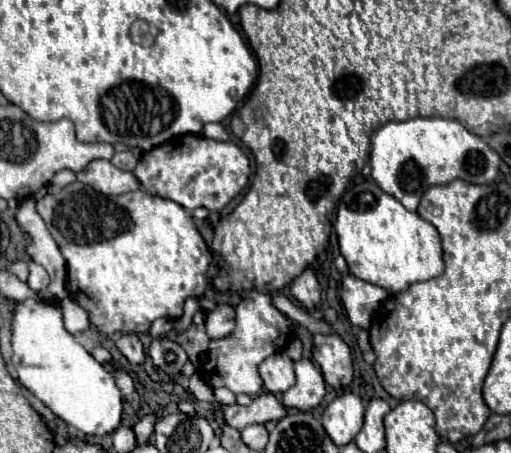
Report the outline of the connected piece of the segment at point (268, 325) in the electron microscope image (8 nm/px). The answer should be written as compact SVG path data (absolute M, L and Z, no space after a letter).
M254 292L254 296L246 296L235 308L235 312L236 322L234 332L232 332L228 338L212 340L212 342L210 342L208 360L206 360L204 366L200 368L200 374L202 374L202 378L206 380L206 384L208 384L210 388L220 388L220 386L224 386L224 388L232 390L234 394L244 392L244 394L248 394L248 396L258 396L260 390L262 390L262 378L260 378L260 374L258 374L258 364L260 364L264 358L268 358L270 354L280 352L280 350L284 348L284 342L288 342L288 340L292 338L292 330L294 330L294 328L292 328L292 324L286 320L286 316L284 316L280 310L276 310L276 308L272 306L270 296L260 294L260 292Z

